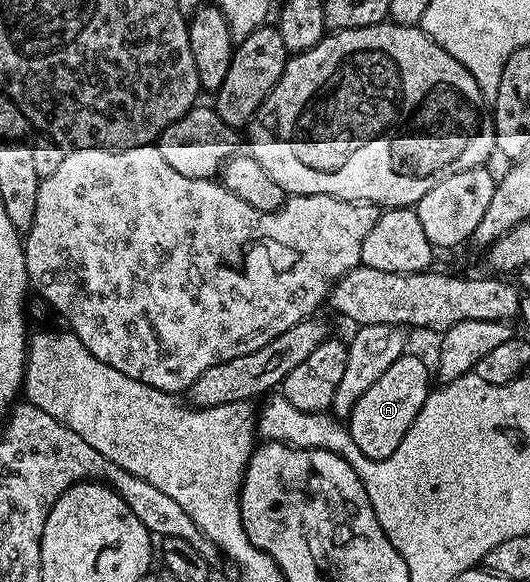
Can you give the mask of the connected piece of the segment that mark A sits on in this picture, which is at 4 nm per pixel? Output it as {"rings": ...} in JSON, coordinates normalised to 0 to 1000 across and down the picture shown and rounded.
{"rings":[[[766,607],[757,610],[743,625],[677,684],[670,701],[655,720],[658,746],[675,765],[689,787],[730,789],[758,761],[768,735],[796,704],[804,682],[809,679],[813,636],[787,612]]]}

